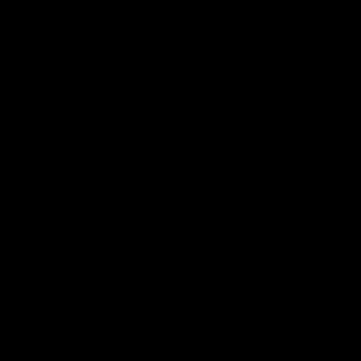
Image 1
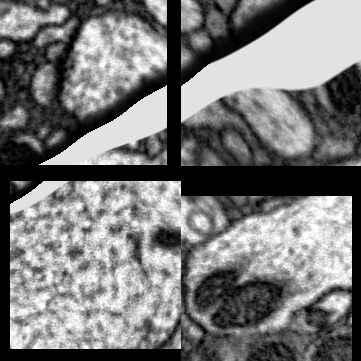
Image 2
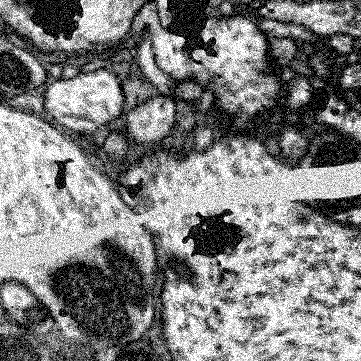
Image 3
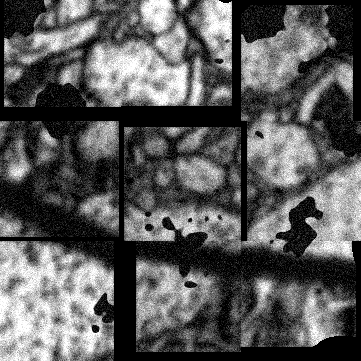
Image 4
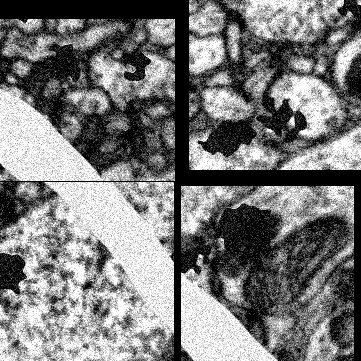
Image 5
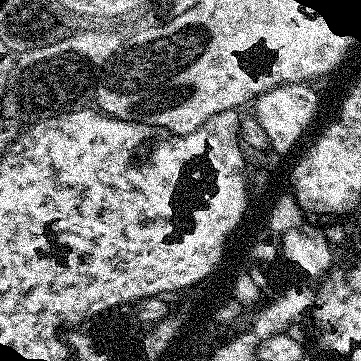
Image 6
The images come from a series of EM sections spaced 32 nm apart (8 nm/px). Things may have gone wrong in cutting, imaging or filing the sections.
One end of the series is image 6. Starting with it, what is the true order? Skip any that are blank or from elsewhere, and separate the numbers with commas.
6, 5, 4, 3, 2

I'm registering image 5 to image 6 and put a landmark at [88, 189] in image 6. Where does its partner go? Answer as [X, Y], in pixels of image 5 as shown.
[107, 302]

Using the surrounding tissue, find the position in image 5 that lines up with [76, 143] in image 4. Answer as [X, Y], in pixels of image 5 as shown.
[94, 122]

